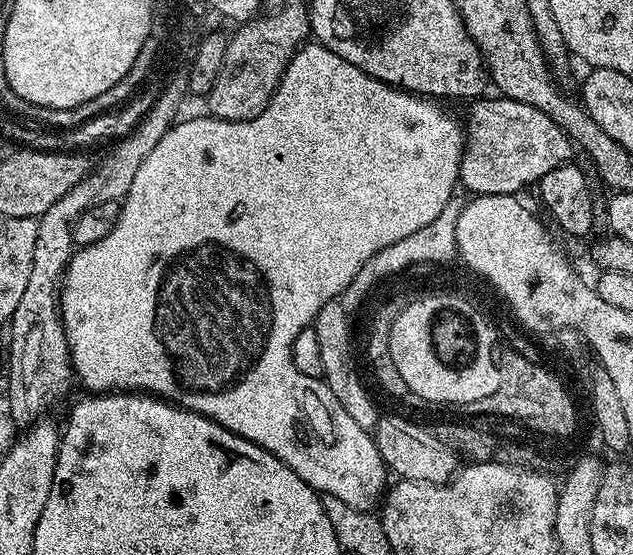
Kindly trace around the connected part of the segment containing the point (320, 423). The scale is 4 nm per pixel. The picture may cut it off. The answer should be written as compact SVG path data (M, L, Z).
M304 44L292 56L291 63L287 66L283 79L279 81L279 86L275 90L274 98L271 99L270 104L265 108L265 112L261 112L261 116L257 116L253 120L245 120L244 122L230 122L229 120L221 120L220 118L210 116L187 118L184 122L183 119L176 121L171 130L165 132L165 136L161 136L161 140L157 140L157 148L153 148L153 152L149 152L149 156L145 156L141 168L137 168L137 176L133 176L133 188L129 188L126 198L123 199L119 207L119 219L117 224L113 224L109 236L97 240L91 246L78 247L72 253L67 269L63 272L63 280L59 291L59 316L63 319L63 331L67 337L67 352L74 377L78 381L80 378L88 386L88 391L91 392L142 392L156 398L174 402L182 410L197 412L201 416L221 424L229 432L233 432L237 436L241 436L245 440L265 448L273 456L277 456L277 460L281 460L290 470L297 472L297 476L301 476L301 480L305 480L305 484L309 484L320 495L328 494L329 496L335 496L337 500L343 500L345 504L349 504L353 509L374 511L377 503L384 497L385 487L388 485L387 478L389 479L389 471L383 465L381 452L377 452L377 444L374 437L368 431L363 430L361 424L355 423L350 418L349 412L345 412L345 408L341 408L341 403L338 402L337 396L333 396L333 392L328 388L322 377L305 376L305 372L301 372L295 367L293 344L297 340L299 333L302 330L308 329L314 323L316 316L321 312L321 308L325 308L325 304L336 301L342 295L343 289L353 280L353 276L357 276L357 272L361 272L361 268L365 264L365 260L369 260L369 256L373 256L381 248L385 248L397 240L405 240L405 236L425 228L425 224L429 224L429 220L434 220L437 216L441 216L441 208L445 208L445 204L456 193L457 183L459 182L459 165L463 159L465 130L461 125L460 119L458 122L449 111L442 110L439 106L442 105L430 97L416 96L410 92L400 92L396 87L389 86L386 82L372 78L370 74L366 74L361 68L349 64L349 60L341 60L341 56L337 56L329 48L318 44Z

